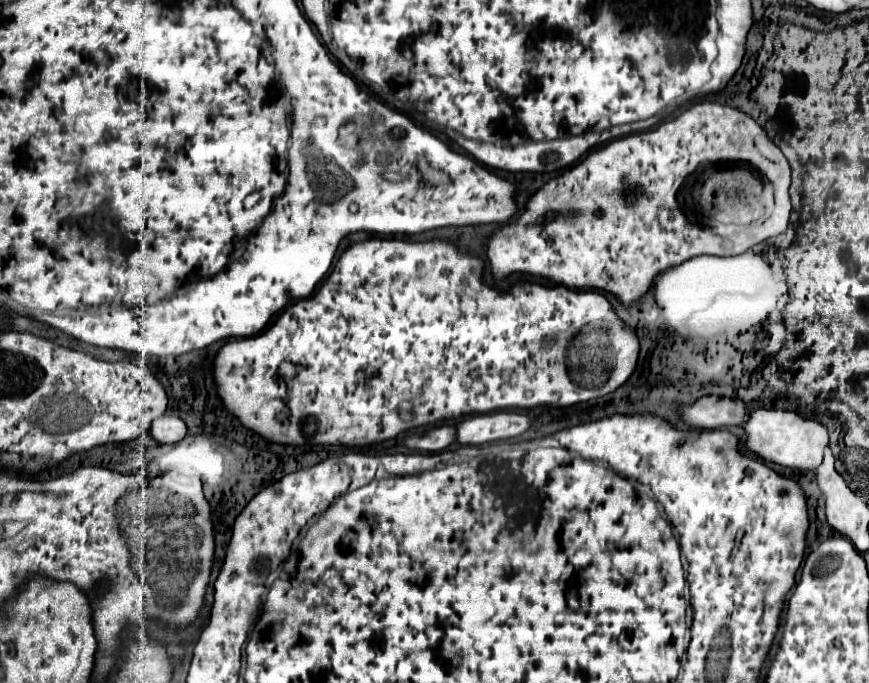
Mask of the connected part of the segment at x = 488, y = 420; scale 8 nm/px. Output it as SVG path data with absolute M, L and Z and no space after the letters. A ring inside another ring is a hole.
M498 410L485 415L473 415L457 423L455 441L459 445L483 445L501 439L511 439L529 429L529 419L523 413Z

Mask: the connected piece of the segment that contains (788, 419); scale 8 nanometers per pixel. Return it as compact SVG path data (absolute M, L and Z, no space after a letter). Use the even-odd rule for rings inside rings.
M751 409L747 421L743 423L743 431L747 433L745 447L751 453L785 467L807 471L813 471L823 461L823 449L829 443L827 429L821 423L801 419L799 415L789 411L775 411L775 409Z

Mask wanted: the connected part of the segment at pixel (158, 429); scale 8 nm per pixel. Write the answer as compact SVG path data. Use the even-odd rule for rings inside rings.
M159 417L151 425L151 437L159 443L177 443L185 437L187 427L179 417Z

